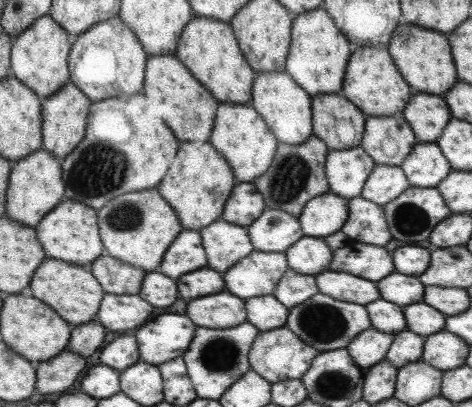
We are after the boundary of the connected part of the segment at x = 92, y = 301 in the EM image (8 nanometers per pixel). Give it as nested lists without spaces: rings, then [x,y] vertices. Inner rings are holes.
[[[46,257],[33,272],[27,293],[49,306],[69,325],[77,326],[95,319],[104,291],[87,268]]]

